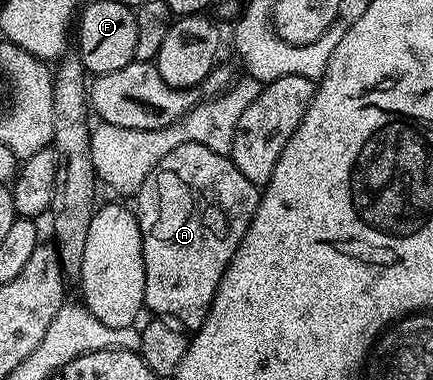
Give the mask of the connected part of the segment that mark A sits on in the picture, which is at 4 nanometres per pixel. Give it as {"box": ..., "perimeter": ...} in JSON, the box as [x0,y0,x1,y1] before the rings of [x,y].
{"box":[135,144,261,332],"perimeter":[[[179,144],[172,152],[167,152],[138,188],[135,201],[137,223],[141,229],[141,247],[145,265],[146,311],[154,310],[154,315],[172,320],[178,327],[195,332],[209,314],[215,292],[223,280],[223,272],[231,264],[261,199],[261,190],[239,168],[235,168],[229,154],[211,152],[203,144]]]}

